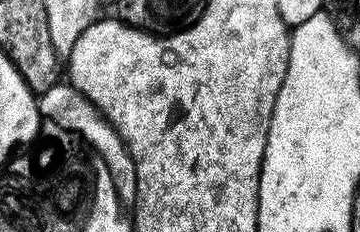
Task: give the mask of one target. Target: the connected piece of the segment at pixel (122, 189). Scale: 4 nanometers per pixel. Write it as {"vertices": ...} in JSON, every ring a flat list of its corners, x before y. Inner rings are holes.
{"vertices":[[59,80,52,88,48,88,43,94,37,95,38,113,43,119,46,118,54,126,59,126,62,132,81,140,86,149,91,150,108,168,108,176,112,176,114,193,126,204,133,203,138,196,136,184,136,166,130,156,123,140,114,131,114,127,106,121,104,115,86,99,75,86]]}

